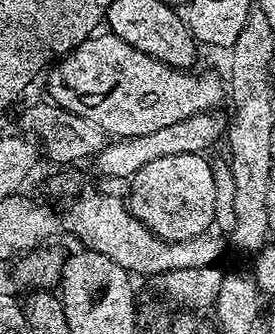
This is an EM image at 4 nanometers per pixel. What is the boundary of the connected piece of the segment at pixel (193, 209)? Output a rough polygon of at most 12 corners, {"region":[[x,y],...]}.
{"region":[[205,154],[159,156],[128,186],[129,211],[163,240],[214,225]]}

